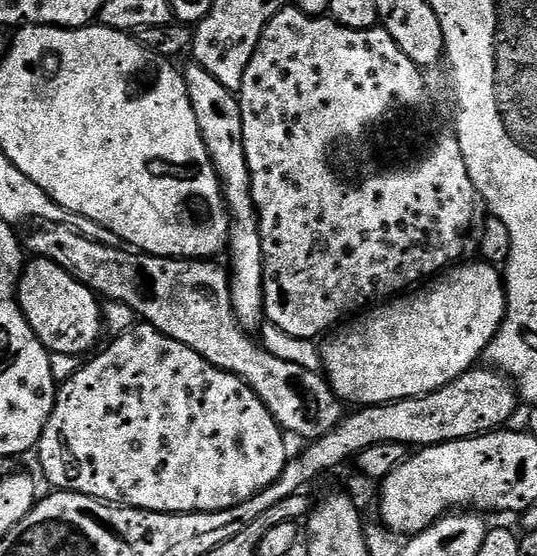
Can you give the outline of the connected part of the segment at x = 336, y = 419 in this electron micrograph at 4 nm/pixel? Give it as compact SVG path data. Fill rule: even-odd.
M62 221L39 223L35 230L25 237L25 249L35 257L44 257L47 261L57 263L73 279L77 279L85 287L89 287L100 298L117 305L128 305L136 318L142 319L157 331L169 335L169 339L177 339L177 343L185 343L201 359L213 363L213 367L237 375L265 403L265 407L273 415L284 434L304 437L310 443L329 435L342 423L345 416L344 402L331 389L326 376L314 369L306 369L297 363L289 363L285 359L277 359L268 349L263 348L250 334L244 332L239 325L237 315L231 306L231 278L228 270L223 269L215 259L188 259L185 257L158 257L152 253L132 251L115 243L104 243L90 235L82 237L70 229L70 224Z

